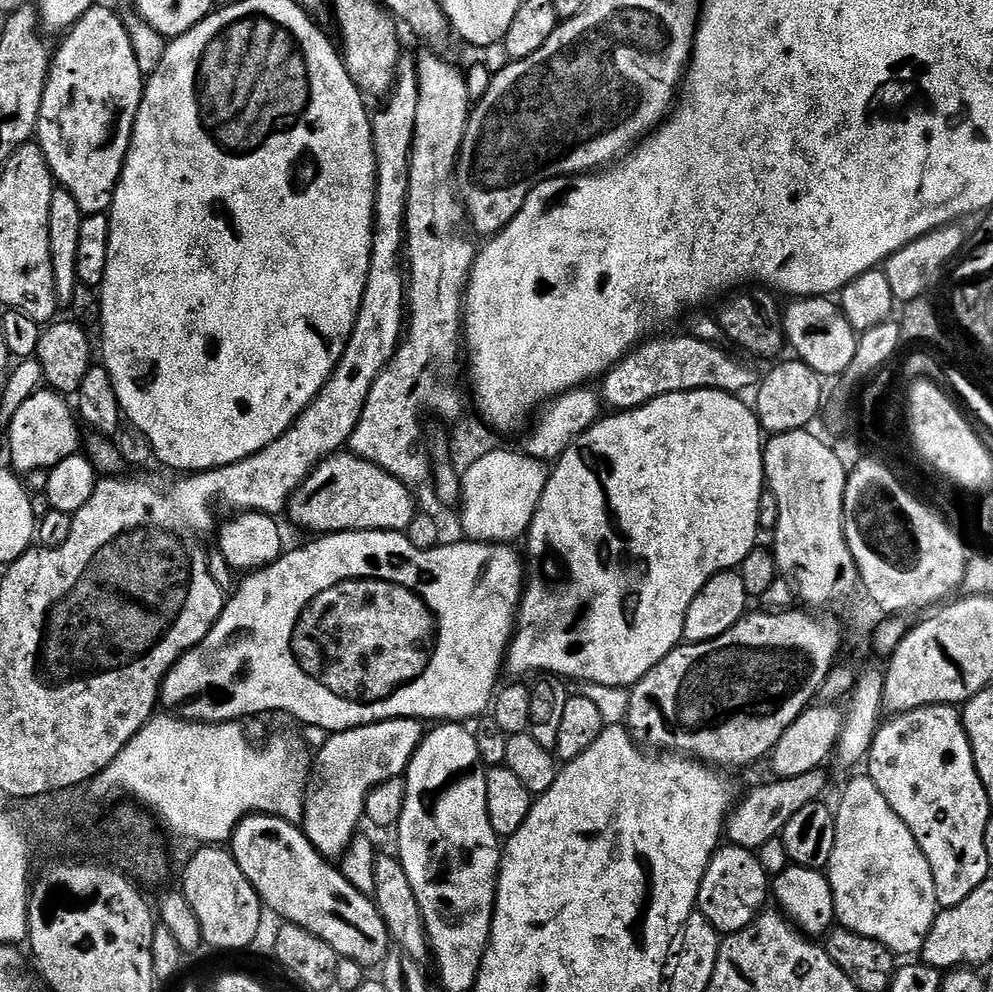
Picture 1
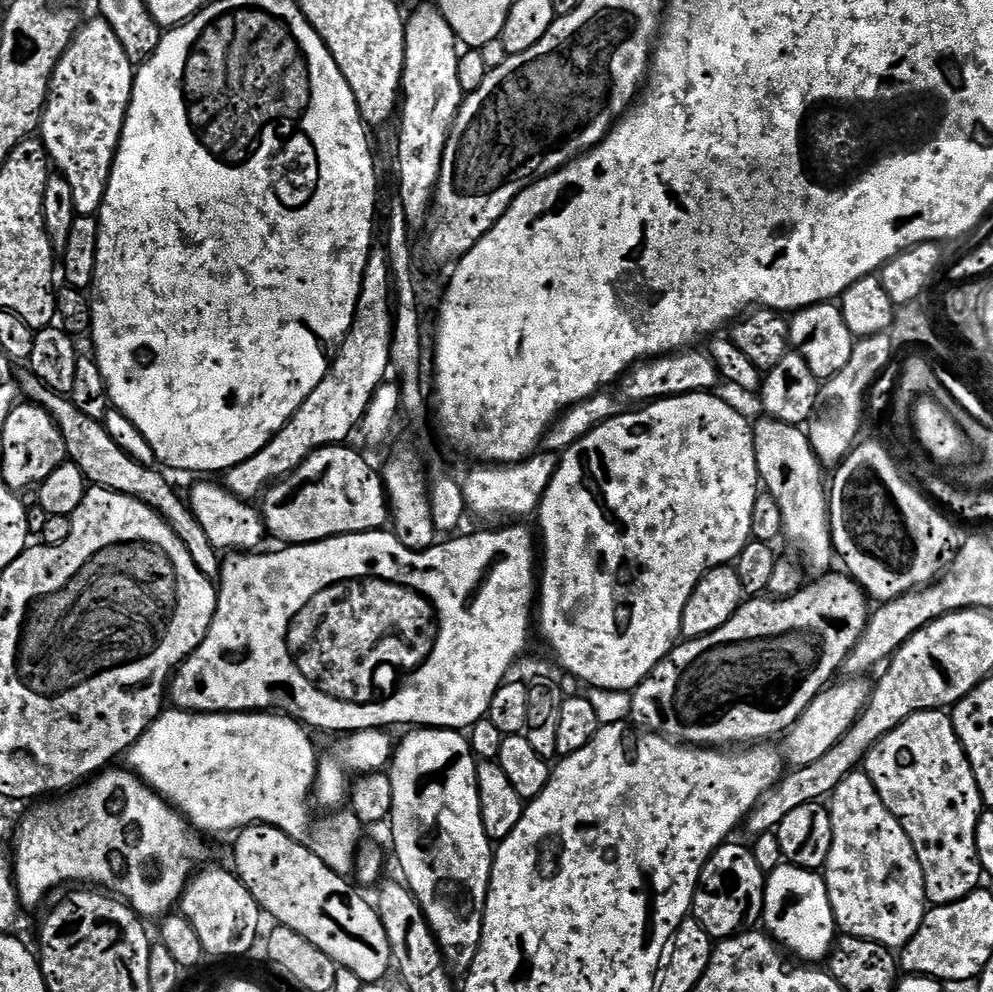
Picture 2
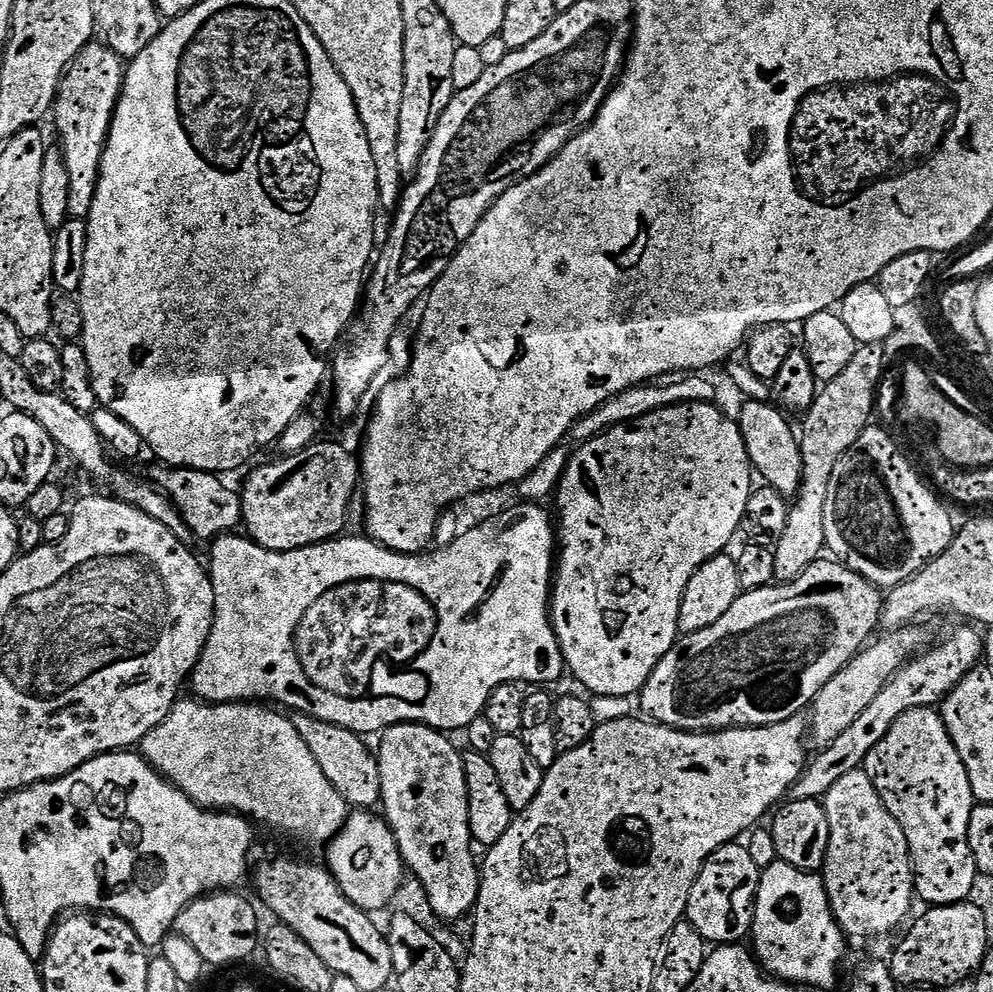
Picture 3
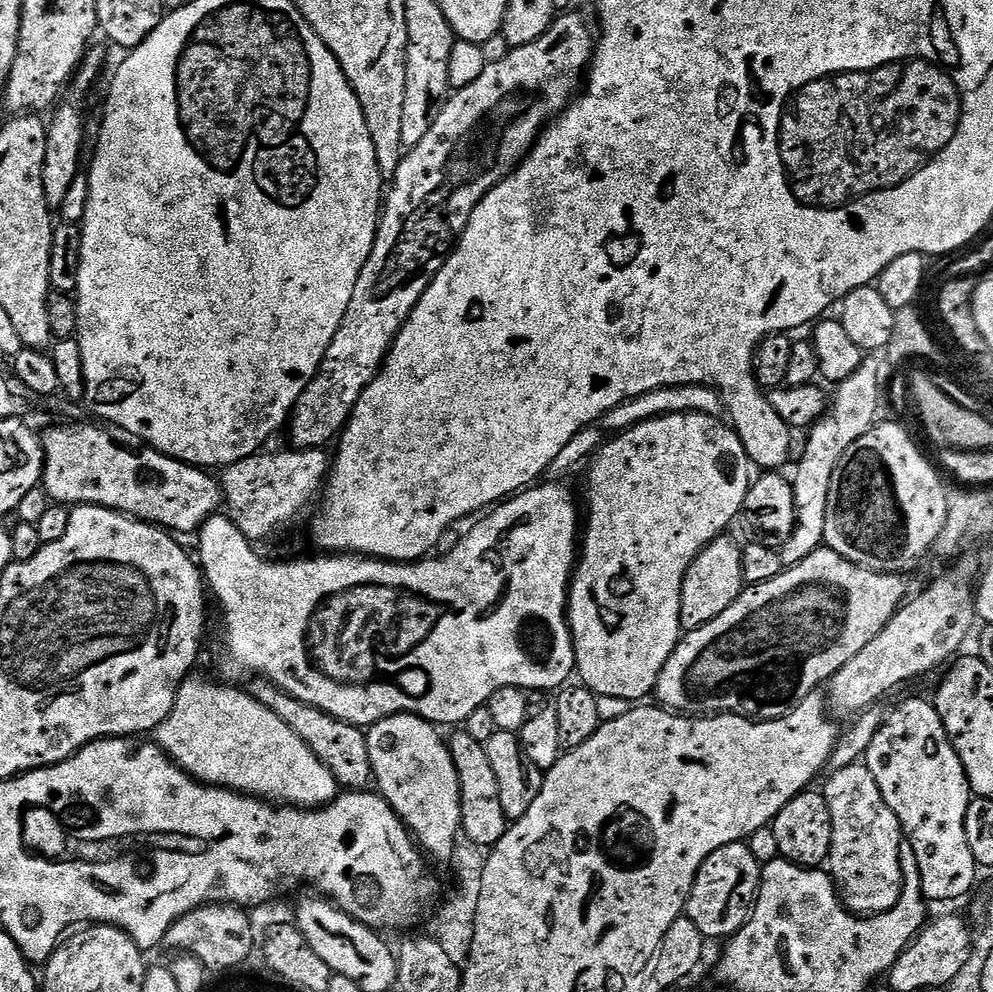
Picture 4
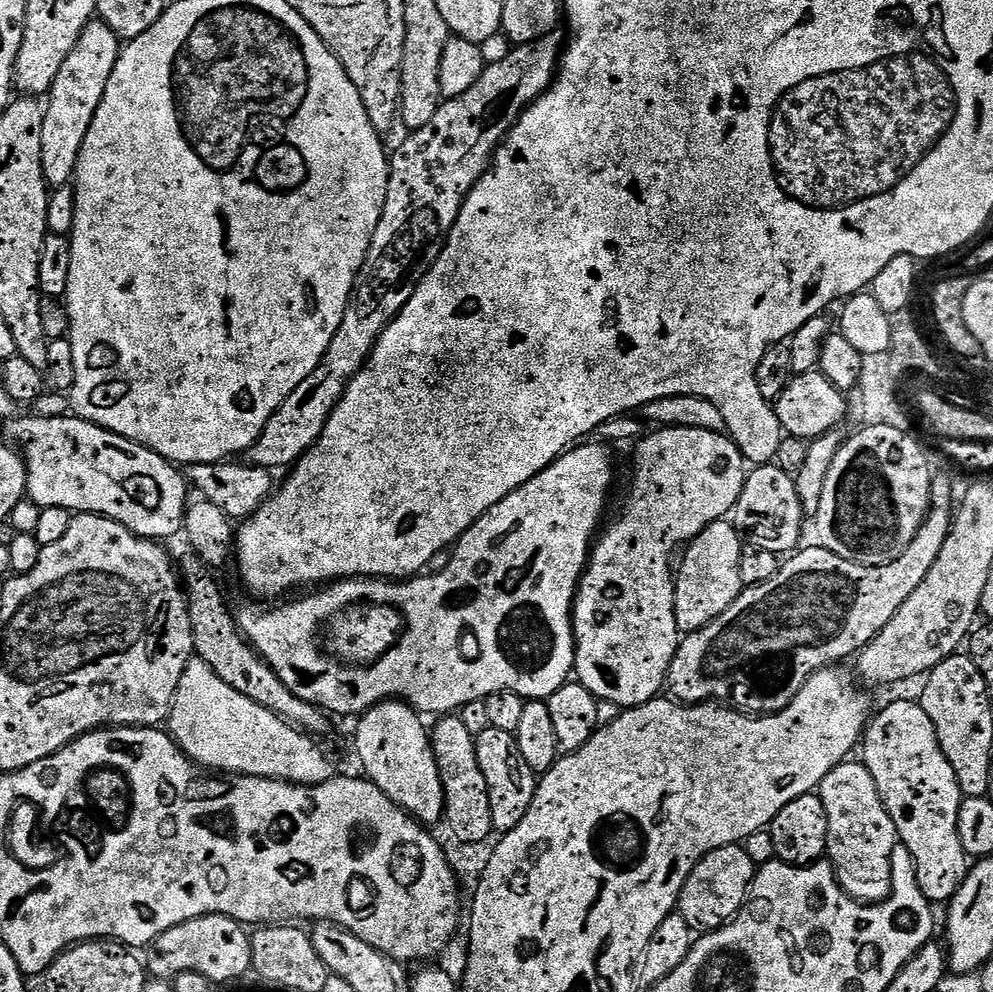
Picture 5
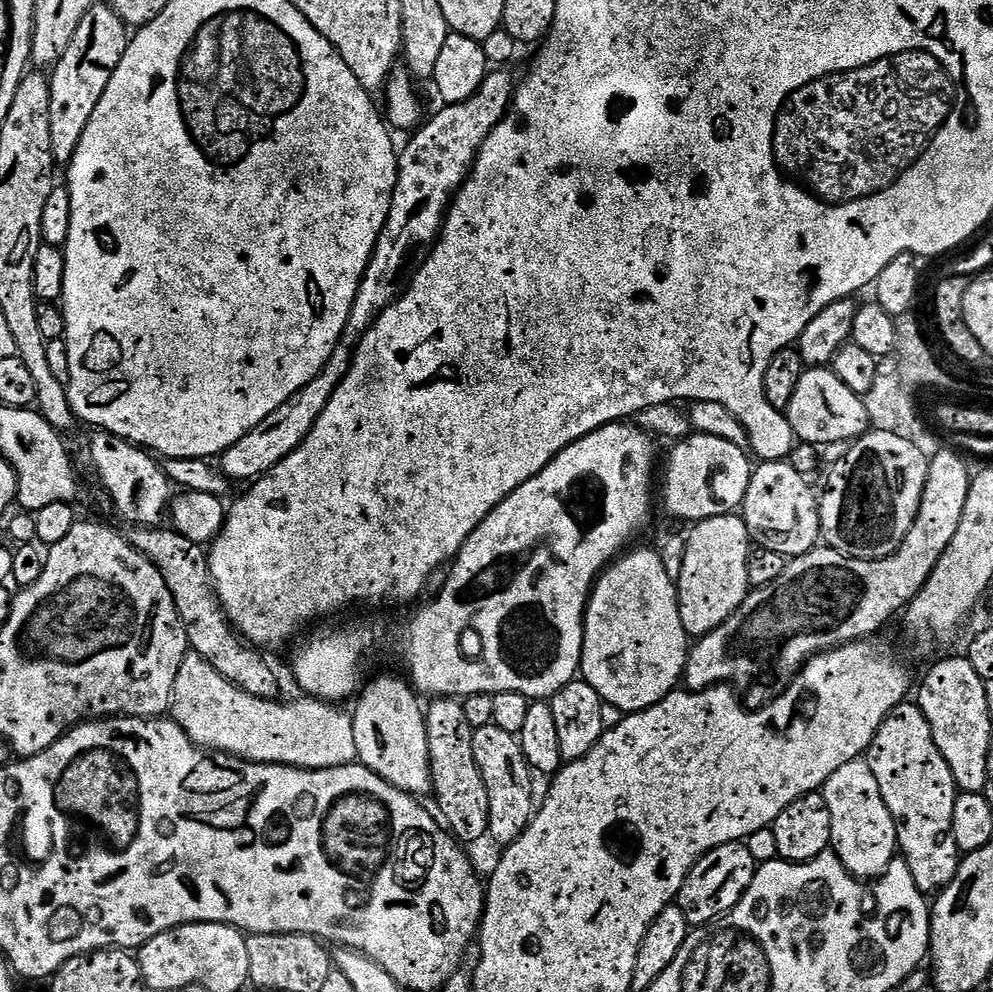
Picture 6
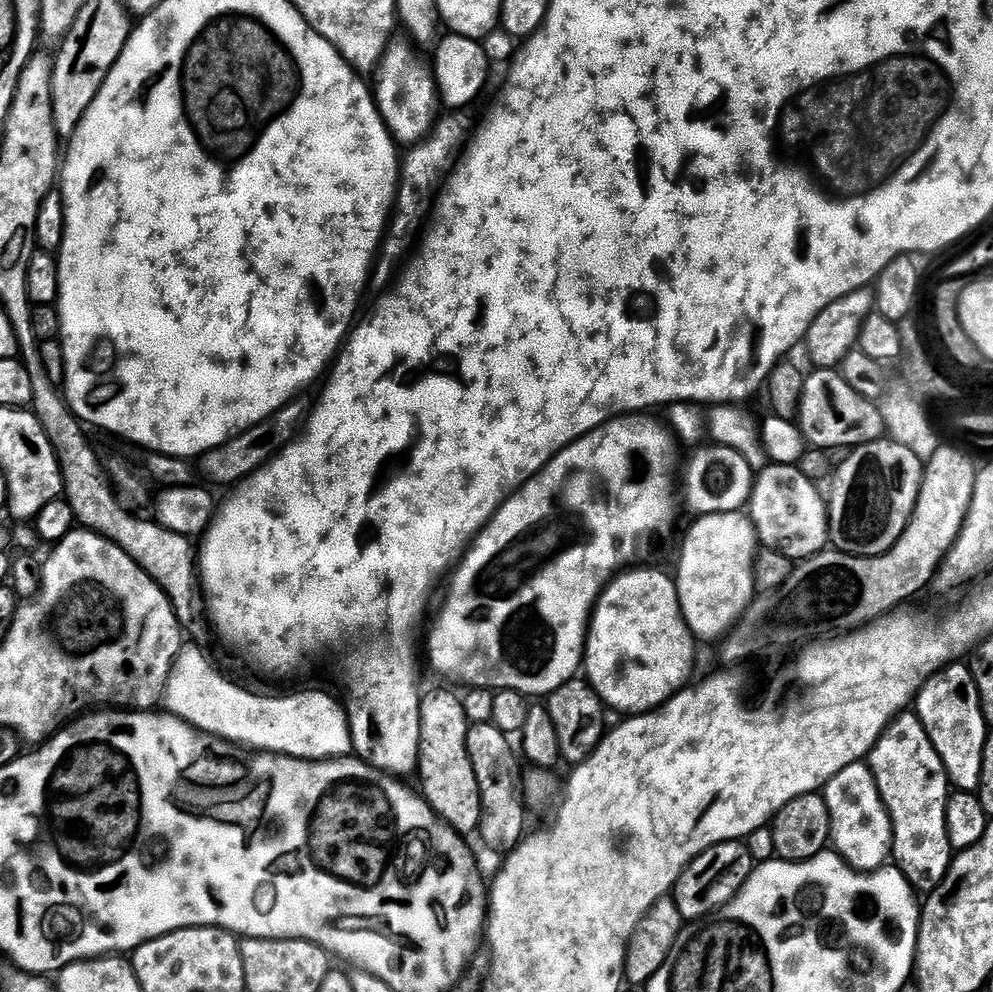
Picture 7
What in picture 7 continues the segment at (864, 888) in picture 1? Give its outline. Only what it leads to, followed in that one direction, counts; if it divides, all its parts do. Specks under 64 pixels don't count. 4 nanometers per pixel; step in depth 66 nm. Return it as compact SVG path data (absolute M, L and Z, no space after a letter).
M867 763L846 766L824 785L822 795L830 810L831 847L852 868L874 872L889 863L892 855L892 819L880 797L876 779Z

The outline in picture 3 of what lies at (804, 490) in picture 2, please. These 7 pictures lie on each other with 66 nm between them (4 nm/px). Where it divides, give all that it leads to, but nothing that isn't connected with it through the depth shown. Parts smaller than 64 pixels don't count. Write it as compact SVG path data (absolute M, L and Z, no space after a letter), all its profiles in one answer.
M745 403L745 408L738 415L740 431L744 434L744 445L748 457L752 459L752 467L757 473L764 475L763 483L769 488L777 488L786 498L792 498L800 491L803 478L803 454L801 441L797 433L792 433L788 420L772 408L771 403Z

